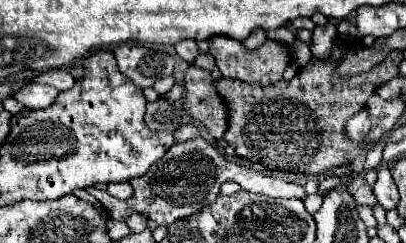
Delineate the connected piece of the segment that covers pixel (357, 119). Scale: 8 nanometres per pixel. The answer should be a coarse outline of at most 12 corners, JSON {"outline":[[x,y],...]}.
{"outline":[[360,110],[346,122],[344,134],[362,142],[370,132],[368,112]]}

